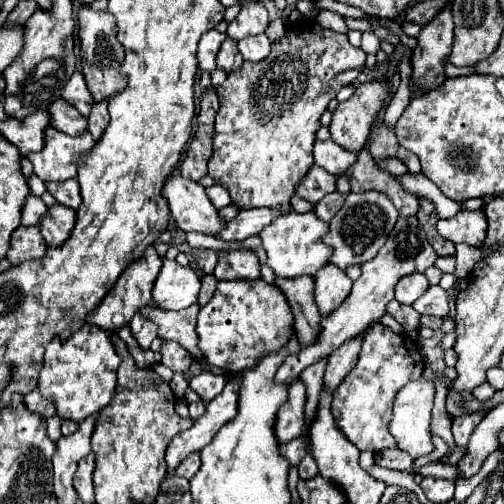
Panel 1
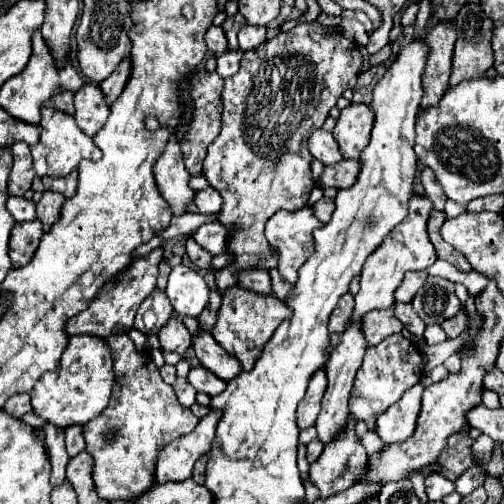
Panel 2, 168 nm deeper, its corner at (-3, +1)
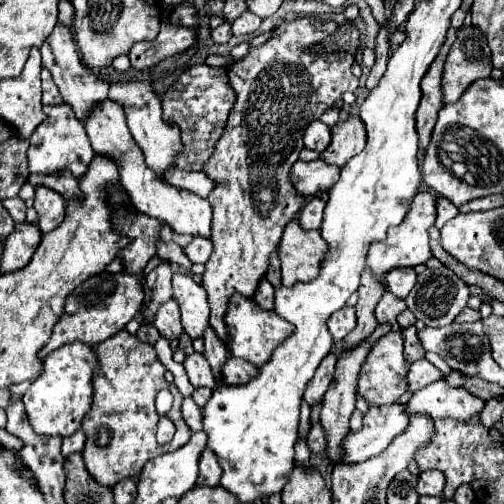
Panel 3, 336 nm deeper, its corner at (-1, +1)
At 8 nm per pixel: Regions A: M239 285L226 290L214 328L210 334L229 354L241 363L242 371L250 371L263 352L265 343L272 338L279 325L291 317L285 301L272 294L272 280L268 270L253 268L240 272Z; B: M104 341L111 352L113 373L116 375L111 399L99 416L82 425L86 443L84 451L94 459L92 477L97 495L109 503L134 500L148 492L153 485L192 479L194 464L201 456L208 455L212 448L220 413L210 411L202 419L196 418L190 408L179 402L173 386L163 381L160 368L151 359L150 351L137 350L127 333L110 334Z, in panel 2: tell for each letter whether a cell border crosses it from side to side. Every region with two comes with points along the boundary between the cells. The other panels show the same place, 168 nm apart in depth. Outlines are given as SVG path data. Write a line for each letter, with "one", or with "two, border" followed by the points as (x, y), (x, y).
A: two, border (239, 285), (257, 293), (271, 294)
B: two, border (200, 419), (190, 432), (171, 441), (156, 456), (153, 469), (154, 484)

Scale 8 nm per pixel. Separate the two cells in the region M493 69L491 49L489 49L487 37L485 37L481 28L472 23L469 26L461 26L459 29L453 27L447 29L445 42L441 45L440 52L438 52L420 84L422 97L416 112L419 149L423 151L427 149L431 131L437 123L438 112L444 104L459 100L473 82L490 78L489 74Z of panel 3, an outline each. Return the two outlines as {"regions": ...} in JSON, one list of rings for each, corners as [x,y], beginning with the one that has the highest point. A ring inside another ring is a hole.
{"regions":[[[[469,24],[469,26],[461,26],[457,29],[456,40],[451,46],[447,58],[445,59],[445,67],[443,71],[443,79],[441,82],[443,91],[444,104],[456,102],[464,94],[465,90],[479,79],[490,78],[491,71],[494,69],[491,62],[491,49],[487,42],[487,37],[481,28]]],[[[449,27],[445,42],[441,45],[440,52],[432,62],[425,77],[422,78],[420,87],[422,97],[416,112],[416,131],[418,135],[418,148],[426,150],[431,138],[431,131],[437,123],[438,112],[444,106],[442,79],[445,59],[451,51],[451,46],[456,40],[457,29]]]]}

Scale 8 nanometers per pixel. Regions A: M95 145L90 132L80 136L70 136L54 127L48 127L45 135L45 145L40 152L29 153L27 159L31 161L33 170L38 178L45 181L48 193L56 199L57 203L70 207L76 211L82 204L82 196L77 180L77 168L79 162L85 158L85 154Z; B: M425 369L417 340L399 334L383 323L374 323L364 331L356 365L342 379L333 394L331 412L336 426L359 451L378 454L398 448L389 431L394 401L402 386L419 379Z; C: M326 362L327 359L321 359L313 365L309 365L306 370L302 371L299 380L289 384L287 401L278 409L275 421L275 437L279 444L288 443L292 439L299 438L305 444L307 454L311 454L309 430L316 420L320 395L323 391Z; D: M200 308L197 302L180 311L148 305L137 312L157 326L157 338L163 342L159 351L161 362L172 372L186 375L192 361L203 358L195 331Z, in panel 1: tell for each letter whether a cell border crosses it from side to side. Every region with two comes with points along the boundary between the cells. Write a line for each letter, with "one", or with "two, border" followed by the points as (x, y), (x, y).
A: two, border (76, 178), (60, 181), (45, 182)
B: one
C: two, border (299, 380), (303, 382), (305, 389), (304, 427), (299, 437)
D: two, border (163, 342), (166, 340), (177, 342), (194, 359)

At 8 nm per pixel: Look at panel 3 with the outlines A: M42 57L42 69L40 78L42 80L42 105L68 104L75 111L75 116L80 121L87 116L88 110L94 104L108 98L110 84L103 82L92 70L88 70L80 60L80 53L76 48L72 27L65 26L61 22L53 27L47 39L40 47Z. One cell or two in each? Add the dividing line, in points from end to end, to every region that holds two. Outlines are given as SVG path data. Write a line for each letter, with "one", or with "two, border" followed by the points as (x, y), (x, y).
A: two, border (42, 67), (50, 74), (52, 82), (58, 89), (64, 102)

